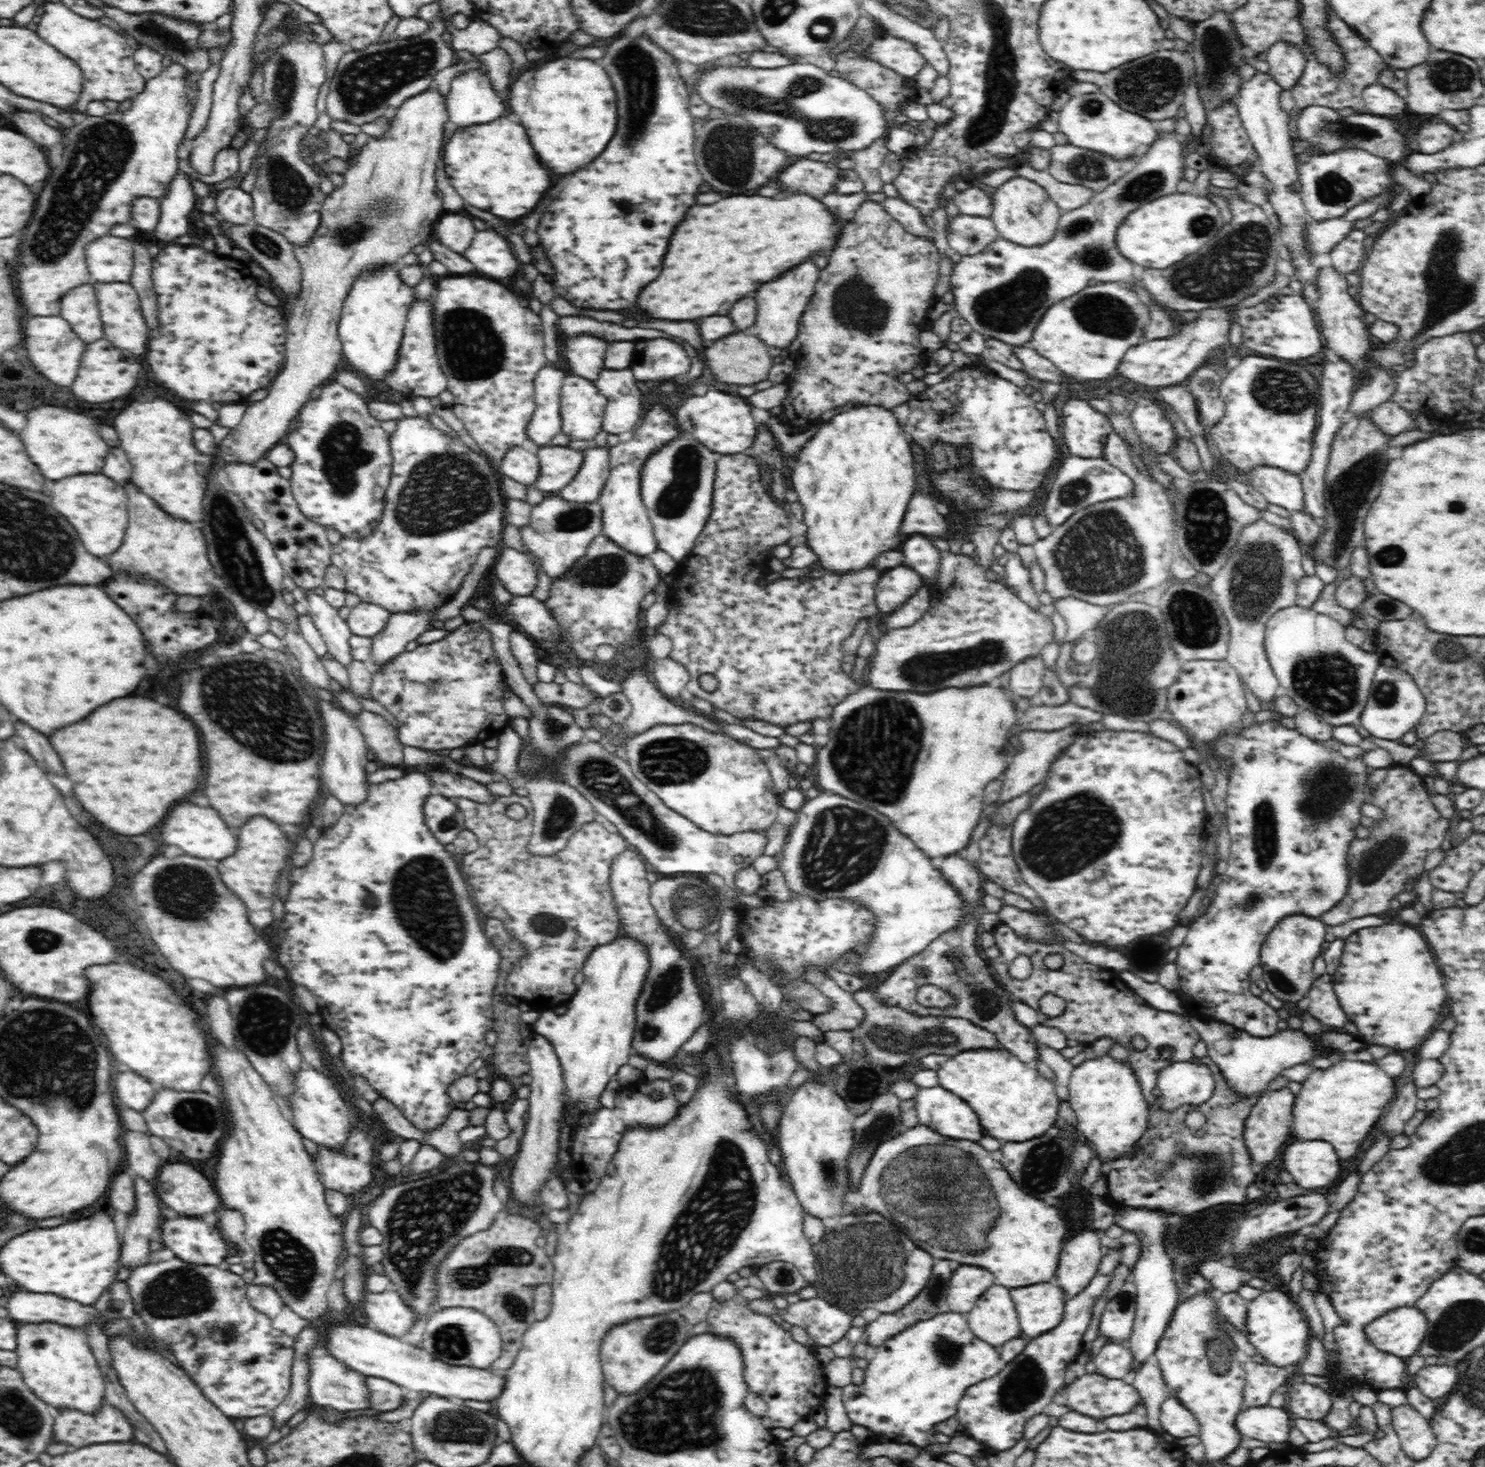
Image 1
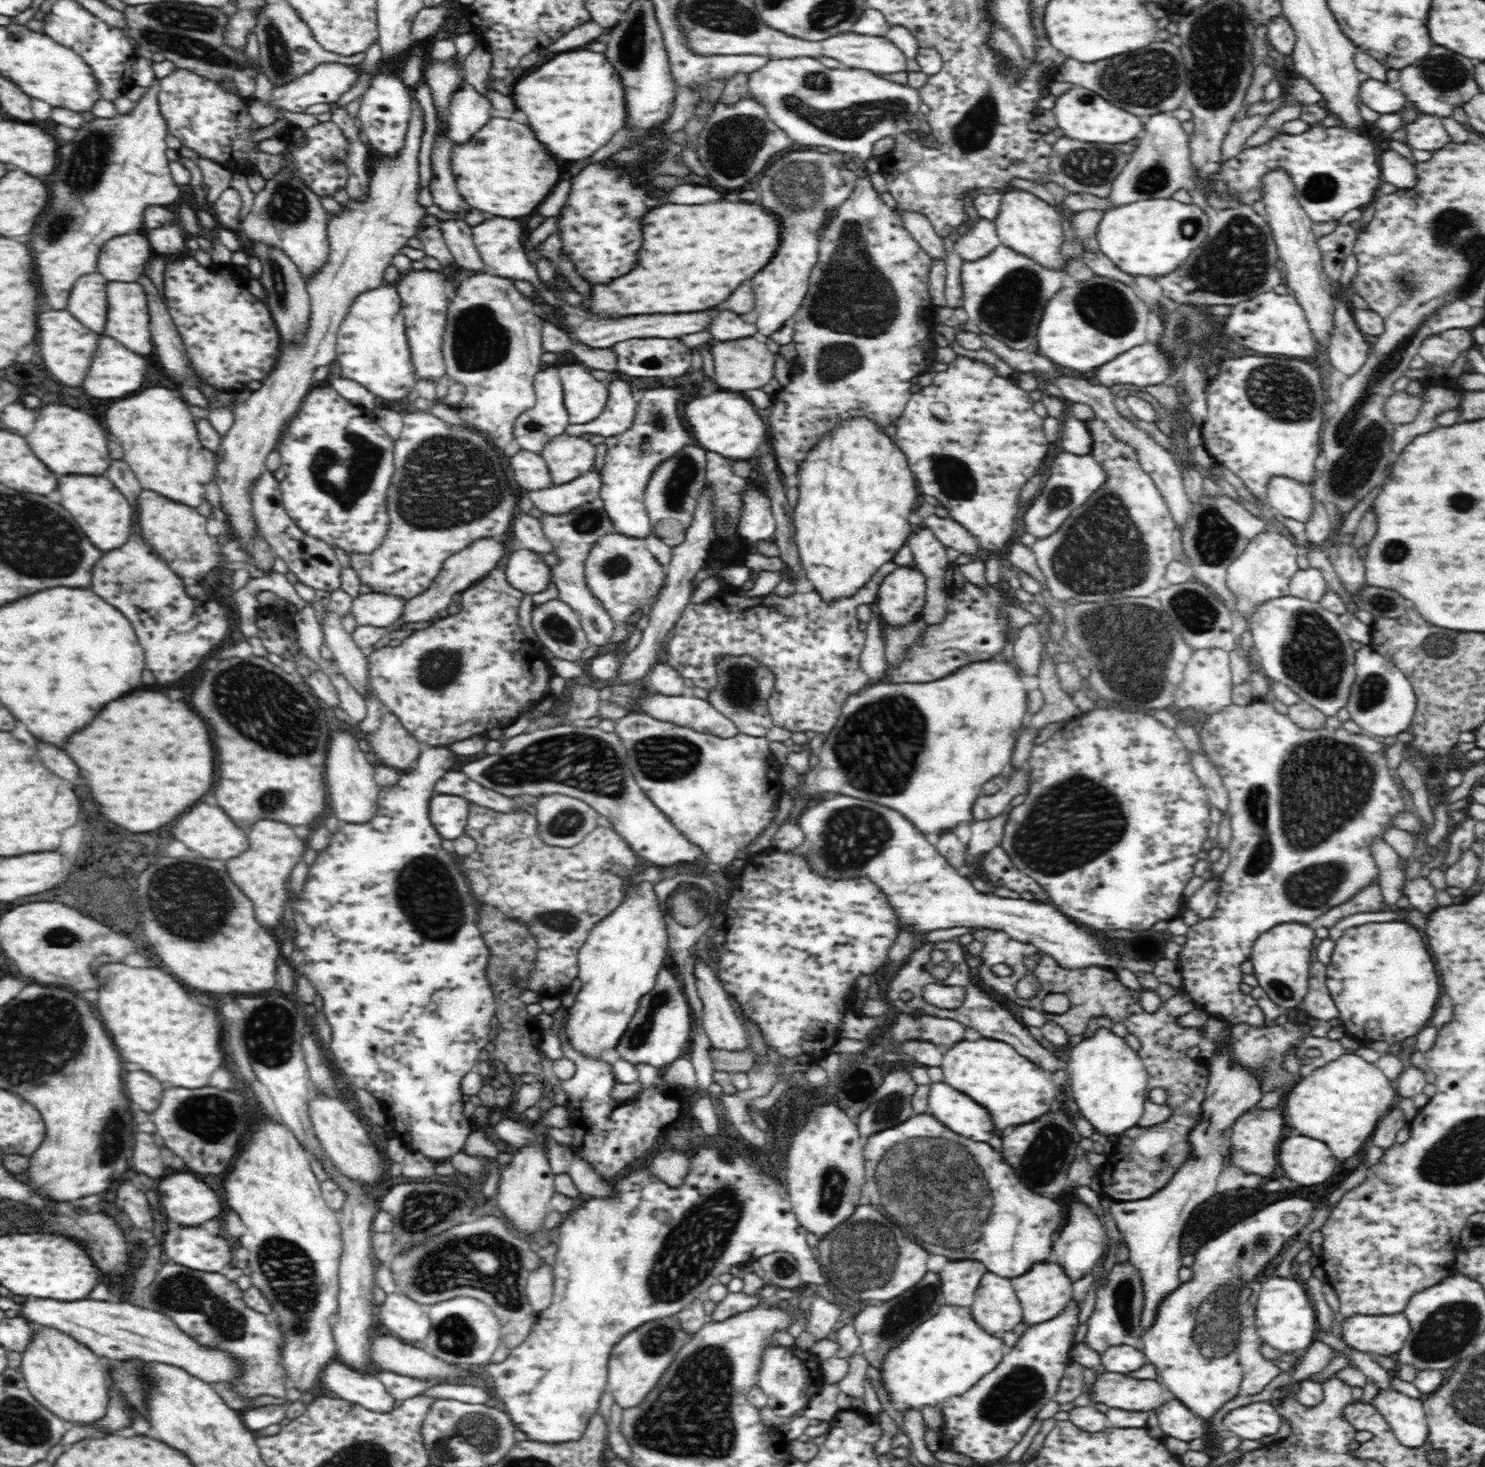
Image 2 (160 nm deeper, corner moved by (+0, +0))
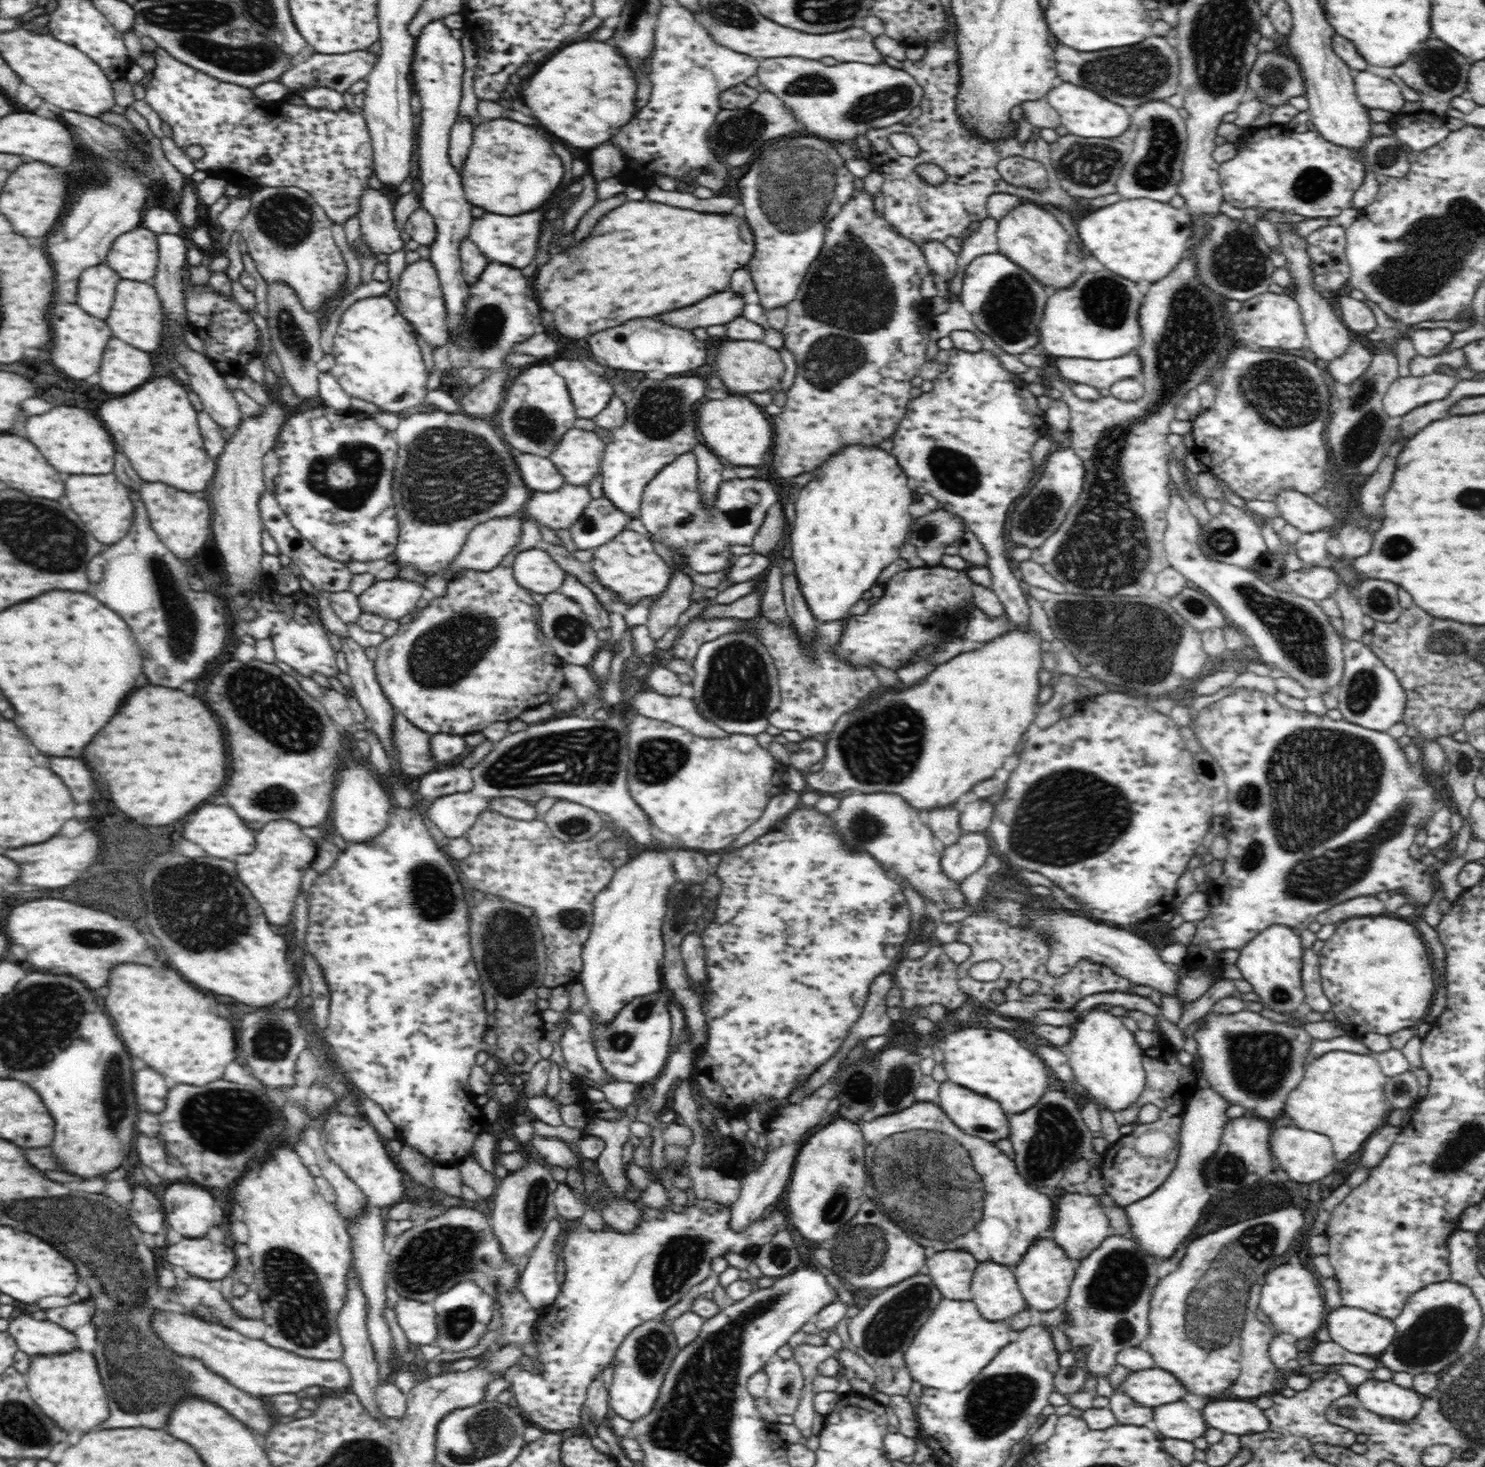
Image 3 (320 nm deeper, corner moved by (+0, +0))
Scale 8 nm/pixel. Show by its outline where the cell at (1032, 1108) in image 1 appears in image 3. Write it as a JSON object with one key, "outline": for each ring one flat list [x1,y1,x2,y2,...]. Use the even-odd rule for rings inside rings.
{"outline":[[967,1027,942,1039,944,1061,948,1081,995,1100,1006,1115,1020,1115,1034,1108,1048,1089,1048,1068,1025,1044,1020,1044,1016,1037,1008,1036,1011,1032,998,1032,996,1028]]}

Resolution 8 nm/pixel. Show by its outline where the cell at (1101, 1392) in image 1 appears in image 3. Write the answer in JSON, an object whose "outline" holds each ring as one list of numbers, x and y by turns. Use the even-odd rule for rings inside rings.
{"outline":[[1154,1368,1130,1372,1117,1390,1136,1404,1152,1409,1182,1401,1186,1394,1185,1388,1169,1372]]}

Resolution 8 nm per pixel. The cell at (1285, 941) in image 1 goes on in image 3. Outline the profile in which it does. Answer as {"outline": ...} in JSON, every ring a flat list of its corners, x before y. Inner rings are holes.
{"outline":[[1284,925,1265,928,1241,948,1236,966,1243,978,1251,984,1253,992,1260,998,1259,1003,1264,1008,1270,1008,1286,1016,1296,1015,1298,1006,1305,1002,1302,982,1304,950,1299,932]]}

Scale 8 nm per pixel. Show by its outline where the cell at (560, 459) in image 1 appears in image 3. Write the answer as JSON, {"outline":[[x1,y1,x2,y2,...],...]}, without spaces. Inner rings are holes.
{"outline":[[574,427,562,435,548,457,565,483,588,485,600,474,599,466,605,446,597,430,587,431]]}

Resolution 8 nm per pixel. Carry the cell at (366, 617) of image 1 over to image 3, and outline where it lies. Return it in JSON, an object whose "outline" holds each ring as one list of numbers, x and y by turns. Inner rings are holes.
{"outline":[[401,578,376,581,370,588,357,596,361,614,373,614,386,620,400,620,406,614,412,614,418,605,423,604,421,598,424,587,413,582,405,582]]}

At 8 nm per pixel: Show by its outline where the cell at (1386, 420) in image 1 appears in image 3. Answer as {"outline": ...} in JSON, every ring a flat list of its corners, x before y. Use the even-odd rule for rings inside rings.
{"outline":[[1436,372,1430,376,1400,377,1383,398,1384,410,1391,420,1399,420,1403,414,1418,406,1446,398,1456,386,1458,379]]}

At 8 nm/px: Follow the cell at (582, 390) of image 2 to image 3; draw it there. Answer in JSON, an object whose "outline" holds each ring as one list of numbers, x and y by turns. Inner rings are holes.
{"outline":[[556,360,552,366,565,380,576,418,593,419,612,400,612,384,604,376,592,373,580,360]]}

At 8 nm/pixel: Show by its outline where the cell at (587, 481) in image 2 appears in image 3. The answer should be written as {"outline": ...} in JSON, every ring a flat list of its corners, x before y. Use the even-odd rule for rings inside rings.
{"outline":[[564,483,560,488,554,489,552,492,530,491,528,502,524,506,523,513,527,514,521,526,522,534,520,540,511,548,511,551,504,556,500,564,488,572,469,571,456,576,454,580,447,583,447,592,442,597,435,597,429,603,423,603,418,618,400,625,398,632,394,636,390,636,377,646,377,658,375,662,375,675,380,683,385,698,392,705,392,708,398,711,413,727,419,728,420,731,436,736,436,734,452,734,452,736,464,736,470,732,480,732,486,726,494,724,494,722,508,722,518,718,524,710,528,708,538,708,540,704,546,704,553,694,558,694,565,684,565,676,563,671,564,661,556,656,553,648,549,644,549,640,545,638,539,626,539,604,532,599,532,592,522,588,513,577,512,565,515,556,522,551,536,548,542,538,538,535,538,529,542,526,548,527,553,531,560,528,570,530,571,524,581,515,581,512,590,504,592,500,590,488,586,484,573,485]]}

